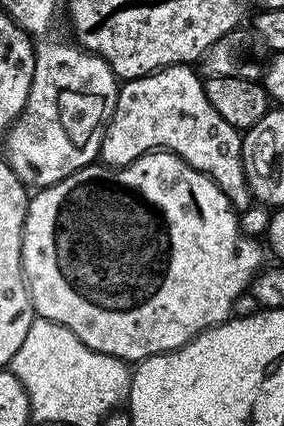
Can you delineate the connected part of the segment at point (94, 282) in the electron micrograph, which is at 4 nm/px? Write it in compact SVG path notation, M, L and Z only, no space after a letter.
M151 151L148 155L138 157L134 163L128 163L126 167L104 165L80 167L63 181L40 188L29 200L21 238L21 269L25 273L25 285L29 288L29 300L33 302L34 312L40 318L50 319L71 329L71 333L75 333L75 337L79 337L79 341L83 341L83 345L87 345L92 351L107 353L116 359L140 361L152 355L177 351L202 331L218 327L220 323L230 318L234 314L236 299L247 291L253 278L266 262L264 261L265 255L267 259L266 248L260 242L257 244L251 236L241 232L236 214L238 215L238 212L228 197L221 192L218 183L208 179L203 173L183 162L179 156L172 155L170 151Z

